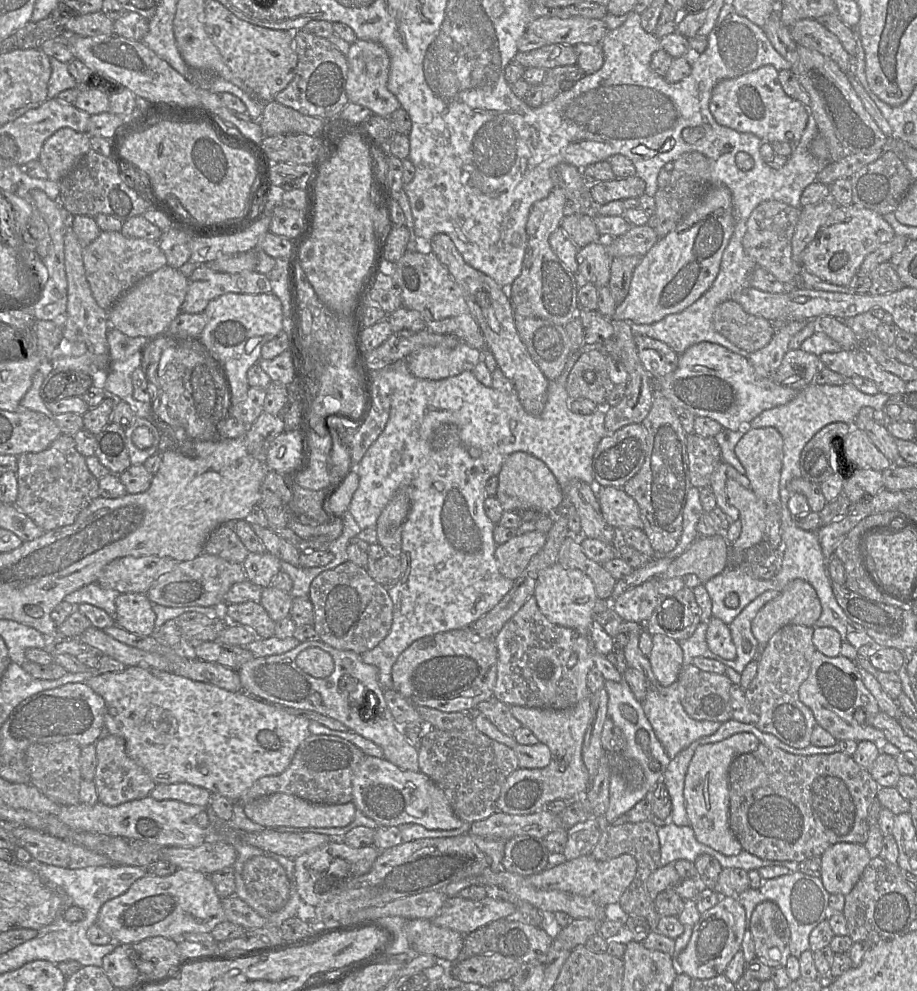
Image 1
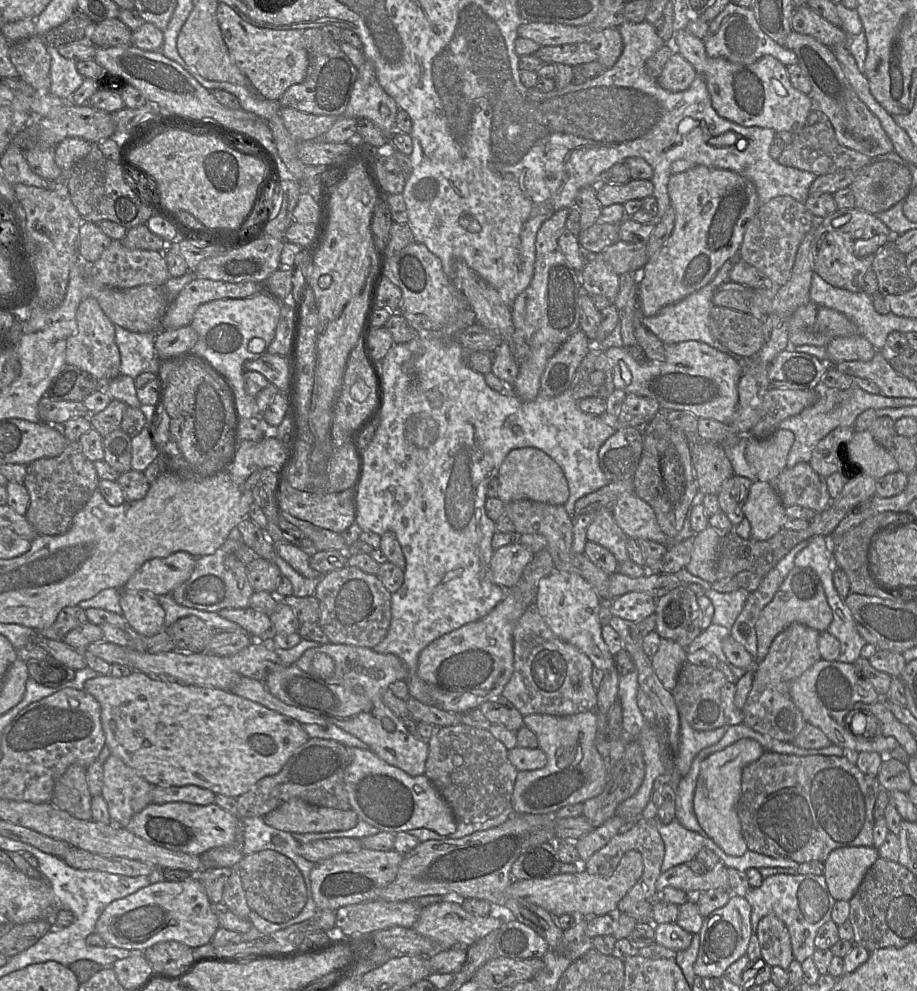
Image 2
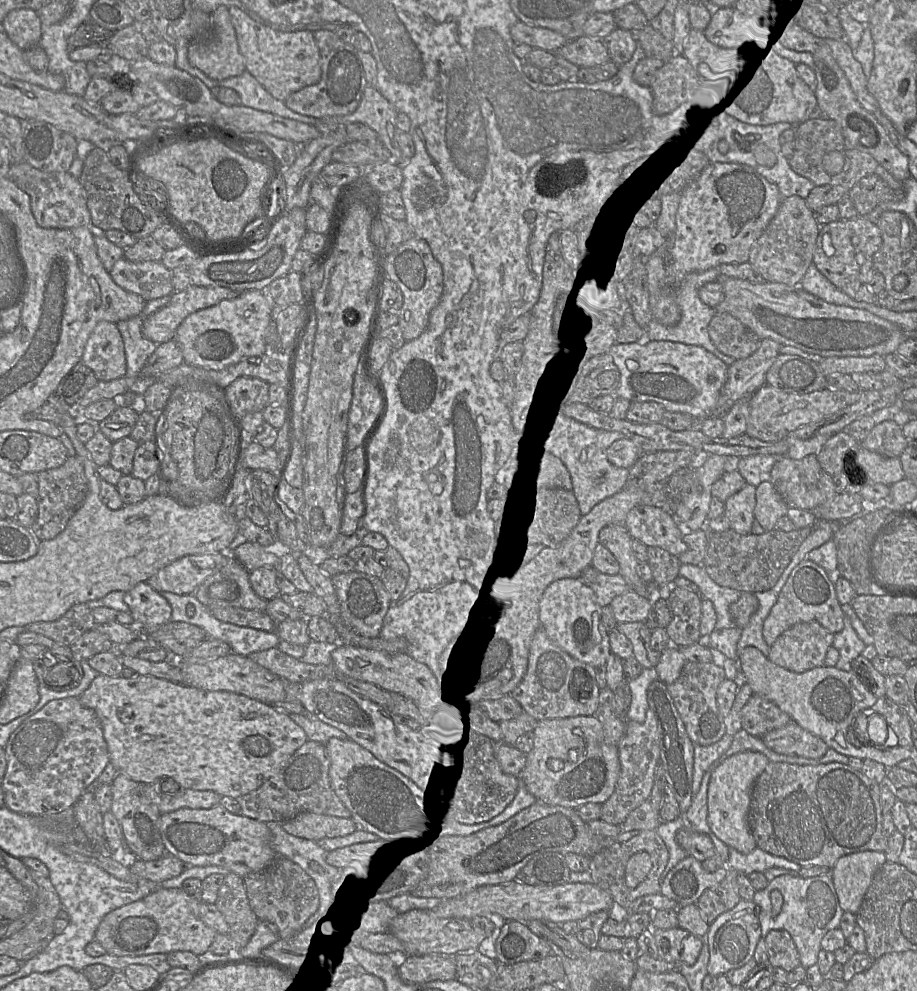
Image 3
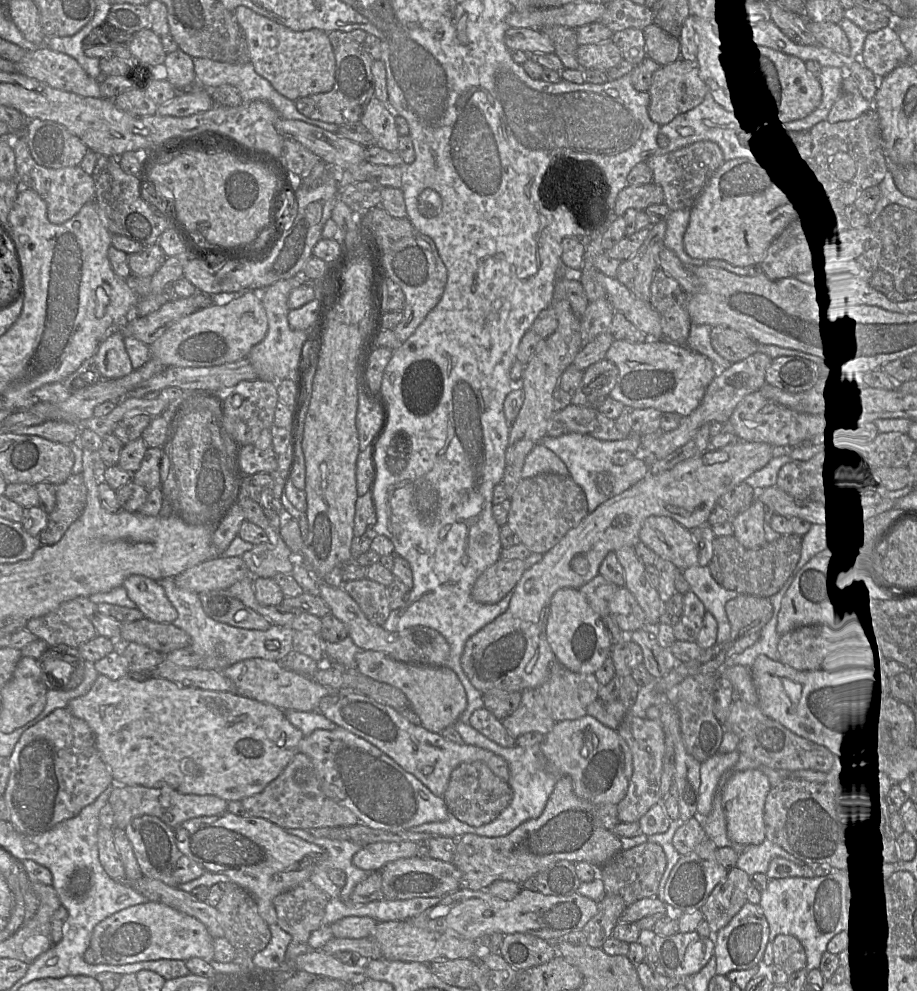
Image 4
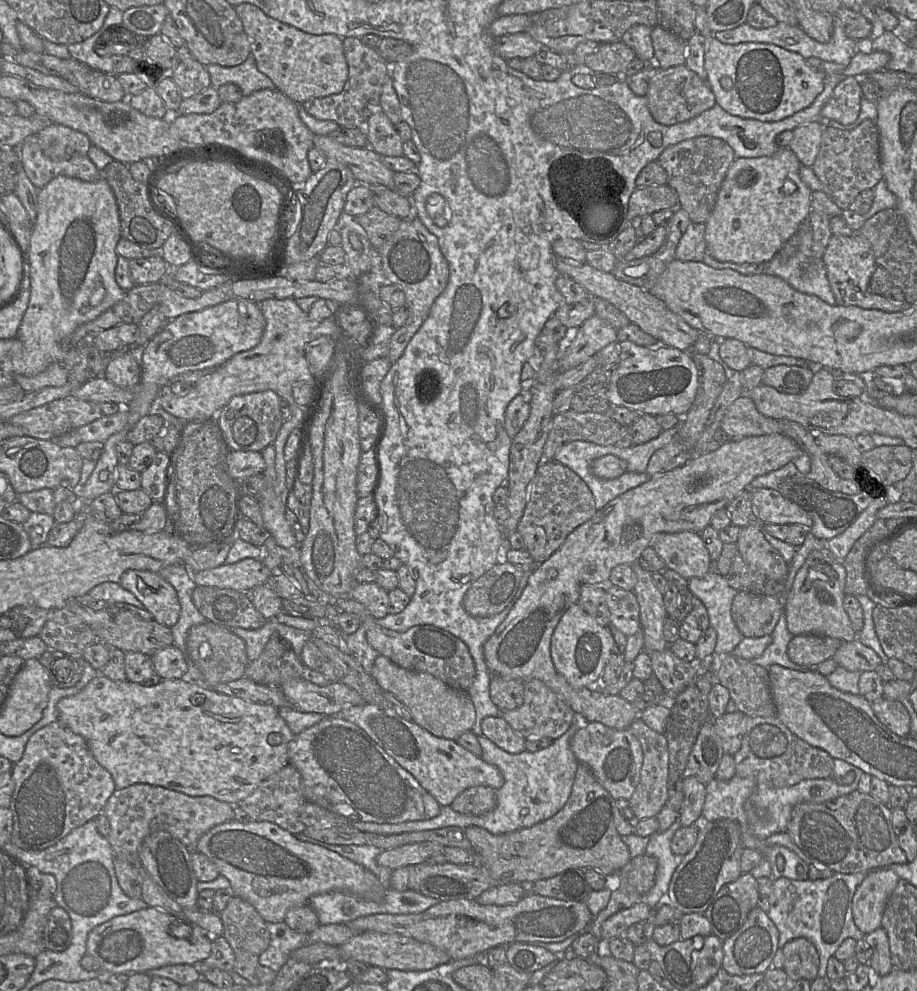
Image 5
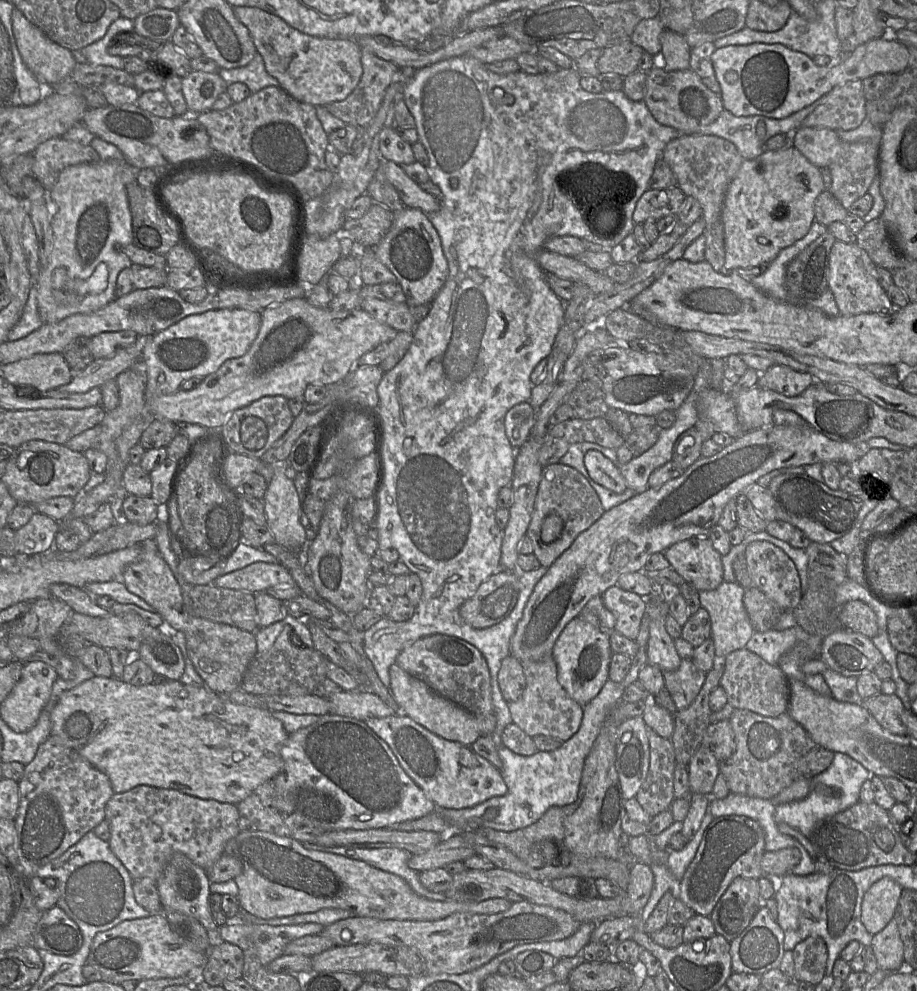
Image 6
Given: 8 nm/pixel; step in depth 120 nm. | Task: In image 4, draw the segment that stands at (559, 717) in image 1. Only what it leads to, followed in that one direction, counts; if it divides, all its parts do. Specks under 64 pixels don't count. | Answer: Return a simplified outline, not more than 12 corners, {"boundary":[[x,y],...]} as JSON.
{"boundary":[[592,716],[540,743],[574,793],[618,804],[633,772],[625,740]]}

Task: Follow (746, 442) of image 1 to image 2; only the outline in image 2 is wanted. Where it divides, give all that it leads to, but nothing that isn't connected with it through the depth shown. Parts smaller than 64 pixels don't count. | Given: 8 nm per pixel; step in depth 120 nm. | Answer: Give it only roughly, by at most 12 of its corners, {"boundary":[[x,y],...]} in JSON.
{"boundary":[[777,428],[747,436],[745,458],[757,480],[773,483],[786,468],[794,434]]}

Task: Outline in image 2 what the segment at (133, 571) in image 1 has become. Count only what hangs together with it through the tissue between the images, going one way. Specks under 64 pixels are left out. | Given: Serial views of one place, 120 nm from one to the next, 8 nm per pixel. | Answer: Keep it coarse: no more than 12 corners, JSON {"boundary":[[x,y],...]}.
{"boundary":[[184,551],[150,559],[123,591],[171,594],[191,576]]}

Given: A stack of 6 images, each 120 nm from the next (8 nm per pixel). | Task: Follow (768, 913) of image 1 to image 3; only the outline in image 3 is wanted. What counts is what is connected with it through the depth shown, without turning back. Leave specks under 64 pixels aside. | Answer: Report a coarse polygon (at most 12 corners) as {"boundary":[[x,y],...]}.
{"boundary":[[785,930],[765,937],[768,965],[786,972],[800,965]]}

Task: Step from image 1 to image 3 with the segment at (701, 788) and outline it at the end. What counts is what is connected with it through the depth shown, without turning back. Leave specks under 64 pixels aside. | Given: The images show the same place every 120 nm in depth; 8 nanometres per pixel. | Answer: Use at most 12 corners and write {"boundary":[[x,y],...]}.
{"boundary":[[744,751],[713,764],[707,822],[742,854],[754,783],[769,762]]}

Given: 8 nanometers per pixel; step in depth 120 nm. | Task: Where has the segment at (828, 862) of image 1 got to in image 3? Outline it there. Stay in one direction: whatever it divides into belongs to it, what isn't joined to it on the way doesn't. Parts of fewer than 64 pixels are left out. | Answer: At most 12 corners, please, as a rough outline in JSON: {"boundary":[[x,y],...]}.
{"boundary":[[879,851],[847,854],[831,877],[844,912],[857,914],[885,862]]}

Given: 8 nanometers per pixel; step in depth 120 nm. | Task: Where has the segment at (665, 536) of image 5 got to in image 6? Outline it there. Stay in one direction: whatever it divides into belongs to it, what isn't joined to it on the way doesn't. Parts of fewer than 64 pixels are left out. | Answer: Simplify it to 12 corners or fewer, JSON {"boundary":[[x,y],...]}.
{"boundary":[[707,537],[663,553],[698,592],[724,582],[722,556]]}

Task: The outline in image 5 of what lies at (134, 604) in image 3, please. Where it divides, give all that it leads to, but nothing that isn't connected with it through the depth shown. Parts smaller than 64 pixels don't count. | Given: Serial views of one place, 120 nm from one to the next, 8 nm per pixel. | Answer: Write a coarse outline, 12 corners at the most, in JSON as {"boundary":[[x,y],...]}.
{"boundary":[[130,569],[120,584],[169,628],[181,611],[158,572]]}

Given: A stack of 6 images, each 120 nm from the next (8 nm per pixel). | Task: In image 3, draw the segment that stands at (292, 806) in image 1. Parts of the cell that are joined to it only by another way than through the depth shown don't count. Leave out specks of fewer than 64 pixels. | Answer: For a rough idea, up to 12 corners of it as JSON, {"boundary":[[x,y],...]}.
{"boundary":[[303,812],[282,823],[294,836],[318,841],[358,830],[352,818]]}

